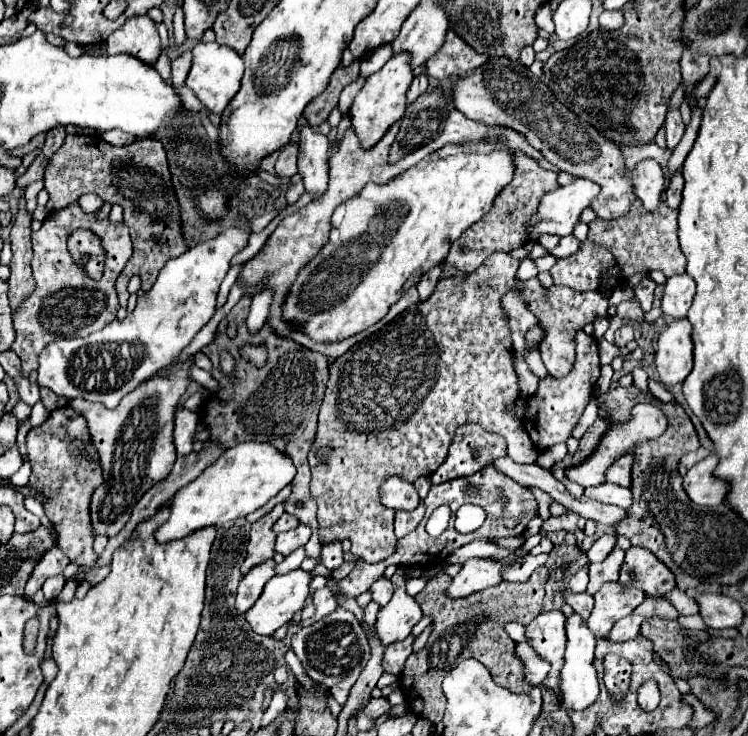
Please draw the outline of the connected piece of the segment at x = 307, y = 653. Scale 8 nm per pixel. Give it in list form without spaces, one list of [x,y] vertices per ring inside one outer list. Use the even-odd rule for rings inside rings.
[[[339,607],[331,615],[327,615],[325,621],[321,619],[309,627],[301,627],[293,635],[291,647],[293,647],[295,655],[299,657],[307,675],[311,679],[319,681],[321,685],[325,685],[331,691],[331,695],[335,697],[335,701],[341,705],[345,705],[345,701],[349,697],[349,689],[355,685],[359,673],[363,671],[363,667],[367,665],[367,661],[371,657],[371,649],[369,649],[363,627],[355,619],[355,615],[345,611],[343,607]]]

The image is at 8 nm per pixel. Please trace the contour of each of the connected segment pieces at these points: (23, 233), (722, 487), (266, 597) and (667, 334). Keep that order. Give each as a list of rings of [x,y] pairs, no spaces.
[[[21,197],[11,227],[13,259],[11,259],[11,277],[9,277],[9,291],[11,291],[9,299],[13,311],[35,289],[35,279],[31,273],[33,249],[29,235],[31,235],[31,213],[25,209],[25,197]]]
[[[711,453],[709,457],[705,457],[687,471],[683,479],[683,489],[693,503],[703,507],[717,507],[725,501],[727,483],[723,479],[713,477],[717,461],[719,461],[717,455]]]
[[[295,569],[285,575],[275,575],[265,585],[261,597],[245,613],[247,623],[259,635],[273,635],[281,625],[287,625],[309,595],[311,575]]]
[[[675,319],[665,325],[657,337],[655,363],[663,385],[677,385],[693,369],[693,341],[687,319]]]

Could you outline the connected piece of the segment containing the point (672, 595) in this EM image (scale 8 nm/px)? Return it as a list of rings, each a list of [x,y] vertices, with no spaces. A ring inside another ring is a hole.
[[[673,589],[673,591],[669,591],[669,593],[665,593],[663,595],[669,603],[673,603],[675,605],[676,610],[680,615],[689,616],[699,614],[699,607],[695,601],[693,601],[693,597],[689,595],[689,593],[681,593],[681,589]]]

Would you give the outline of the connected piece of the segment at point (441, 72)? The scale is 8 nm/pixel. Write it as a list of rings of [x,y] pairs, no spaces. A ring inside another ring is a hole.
[[[449,29],[443,47],[433,57],[429,57],[425,67],[429,77],[437,81],[445,81],[451,77],[465,77],[469,71],[481,67],[485,61],[487,61],[485,55],[473,53],[473,49]]]

